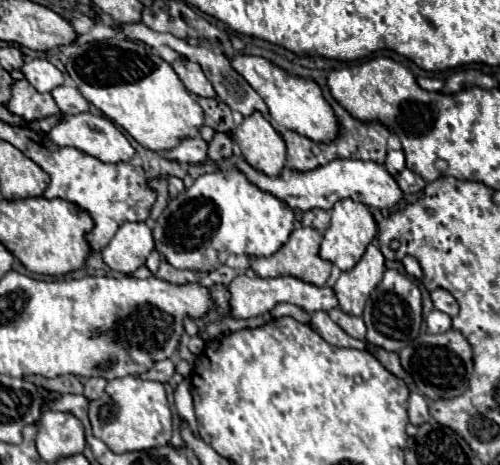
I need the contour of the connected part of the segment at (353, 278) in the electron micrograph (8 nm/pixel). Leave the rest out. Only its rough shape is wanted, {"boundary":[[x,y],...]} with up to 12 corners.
{"boundary":[[370,244],[334,284],[340,310],[362,316],[382,280],[382,252]]}

